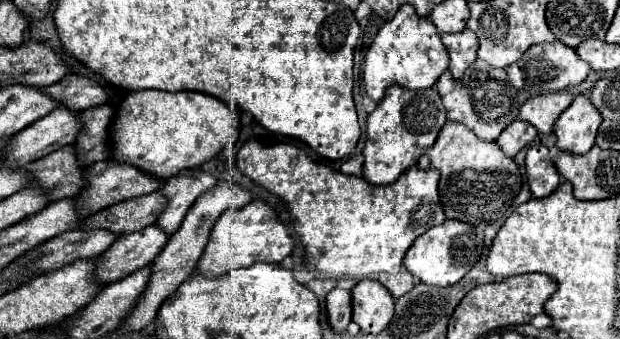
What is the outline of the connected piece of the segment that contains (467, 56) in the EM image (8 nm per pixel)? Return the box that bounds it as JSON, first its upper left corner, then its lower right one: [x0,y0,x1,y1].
[442,29,478,81]

